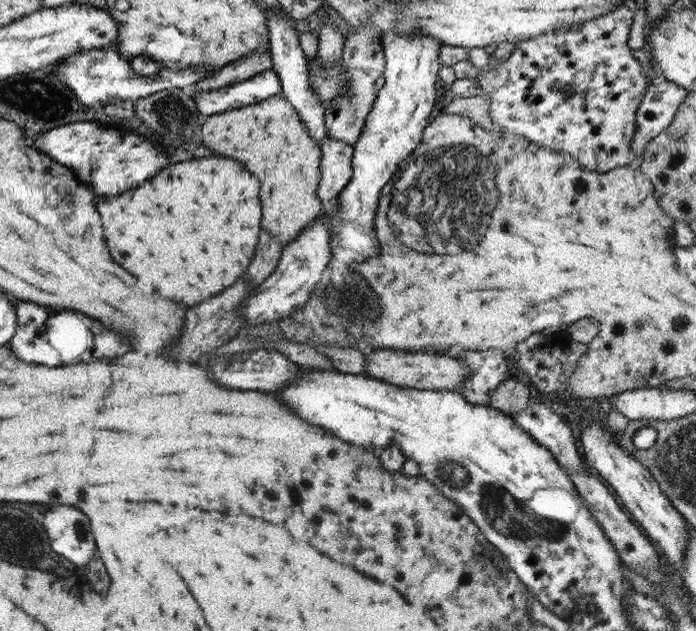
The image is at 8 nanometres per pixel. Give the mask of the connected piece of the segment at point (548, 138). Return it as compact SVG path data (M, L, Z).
M613 5L607 13L597 15L596 18L584 20L580 24L576 24L573 28L558 28L555 32L549 32L529 39L521 39L514 43L511 53L504 60L499 60L499 64L493 63L493 57L489 55L487 65L479 69L479 75L475 75L475 82L481 86L482 94L489 98L489 118L491 118L494 127L504 130L508 134L523 136L525 140L541 145L546 149L561 152L565 155L571 155L576 162L584 170L605 173L617 168L626 167L628 165L635 165L638 162L635 151L631 149L631 140L633 140L634 115L645 94L646 88L649 84L645 83L645 77L641 74L641 67L637 60L631 54L631 49L627 47L627 36L632 23L632 12L626 5Z

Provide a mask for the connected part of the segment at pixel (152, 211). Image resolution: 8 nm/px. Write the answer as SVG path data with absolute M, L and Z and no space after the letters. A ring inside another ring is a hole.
M195 158L181 164L171 164L167 168L161 168L151 180L153 184L143 182L133 190L117 196L107 196L105 200L97 202L95 208L103 226L105 246L111 258L131 276L135 276L137 280L147 280L155 286L155 290L165 290L165 286L169 284L169 296L173 300L185 306L195 306L229 288L247 268L257 246L261 222L261 206L257 198L259 182L245 168L241 172L241 164L229 158ZM173 254L219 254L219 262L205 266L205 278L201 278L201 274L197 274L197 266L177 264L177 260L173 260Z

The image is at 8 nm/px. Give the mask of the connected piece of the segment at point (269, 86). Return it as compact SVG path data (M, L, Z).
M267 68L247 80L237 82L237 84L223 86L217 90L209 90L209 92L199 92L199 94L195 92L191 99L195 103L197 112L206 118L227 110L257 104L265 98L280 96L281 94L281 83L276 71Z

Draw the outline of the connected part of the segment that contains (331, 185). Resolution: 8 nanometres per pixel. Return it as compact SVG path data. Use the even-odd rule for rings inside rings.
M323 136L320 146L320 180L316 194L324 210L331 208L341 189L352 175L350 165L352 146L343 140L333 140L333 136Z

